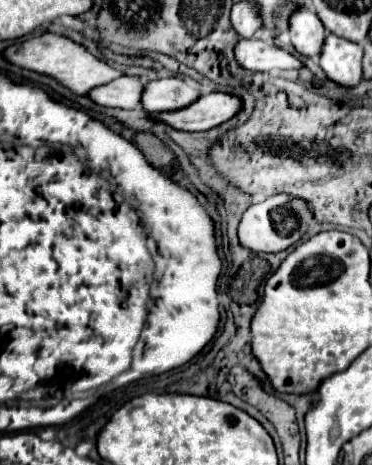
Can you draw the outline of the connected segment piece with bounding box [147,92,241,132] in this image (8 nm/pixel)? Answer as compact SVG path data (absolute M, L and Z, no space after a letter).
M213 92L213 94L199 96L195 102L191 102L185 108L169 110L169 112L149 112L147 116L175 130L203 132L233 118L239 112L239 108L241 108L241 100L237 96Z

